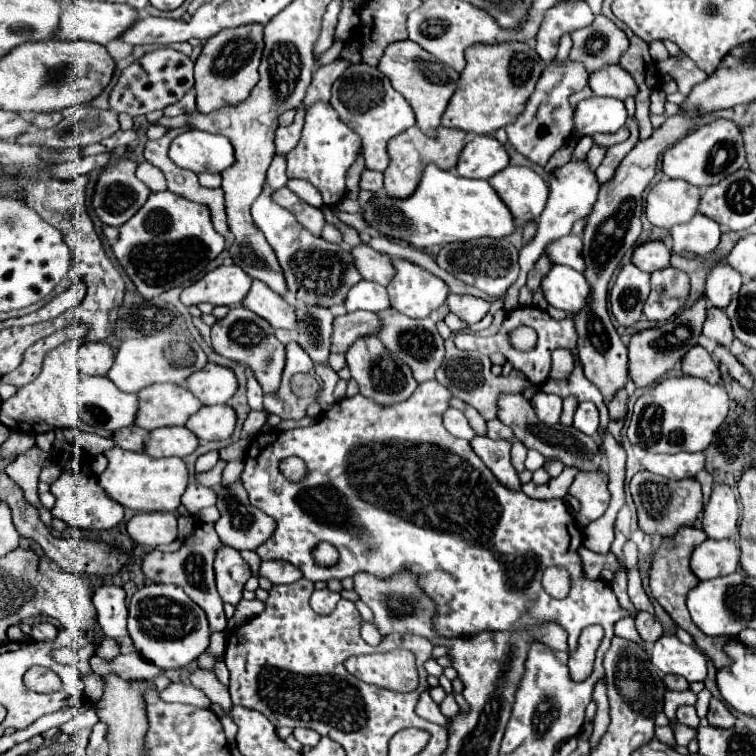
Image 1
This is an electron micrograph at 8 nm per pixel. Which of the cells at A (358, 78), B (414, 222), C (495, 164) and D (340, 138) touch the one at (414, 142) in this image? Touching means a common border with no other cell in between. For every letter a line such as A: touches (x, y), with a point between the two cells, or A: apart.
A: touches (389, 141)
B: touches (418, 181)
C: touches (458, 156)
D: apart

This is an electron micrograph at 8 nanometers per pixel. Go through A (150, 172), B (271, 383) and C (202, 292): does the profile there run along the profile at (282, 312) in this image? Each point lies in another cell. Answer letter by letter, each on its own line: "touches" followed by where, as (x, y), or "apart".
A: apart
B: touches (258, 315)
C: touches (247, 292)

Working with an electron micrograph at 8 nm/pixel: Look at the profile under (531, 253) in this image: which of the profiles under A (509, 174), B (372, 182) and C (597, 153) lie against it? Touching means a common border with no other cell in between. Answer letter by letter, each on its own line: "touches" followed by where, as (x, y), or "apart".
A: touches (545, 204)
B: apart
C: touches (589, 164)

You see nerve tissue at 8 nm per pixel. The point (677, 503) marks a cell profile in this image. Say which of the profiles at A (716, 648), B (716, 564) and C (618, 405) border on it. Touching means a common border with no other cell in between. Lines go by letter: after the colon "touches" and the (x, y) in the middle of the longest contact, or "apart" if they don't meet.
A: touches (676, 532)
B: apart
C: apart

